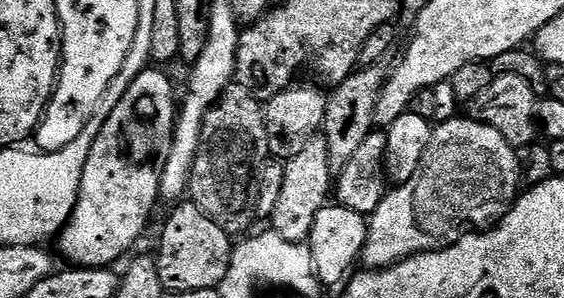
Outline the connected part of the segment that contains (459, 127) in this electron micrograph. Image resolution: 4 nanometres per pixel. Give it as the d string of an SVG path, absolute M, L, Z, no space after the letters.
M456 115L438 122L432 128L429 145L408 182L396 184L381 199L381 207L370 214L367 223L367 244L361 261L367 269L386 269L418 253L434 253L459 241L466 233L486 230L498 223L515 204L521 193L515 146L509 144L497 127L473 121L466 115Z

